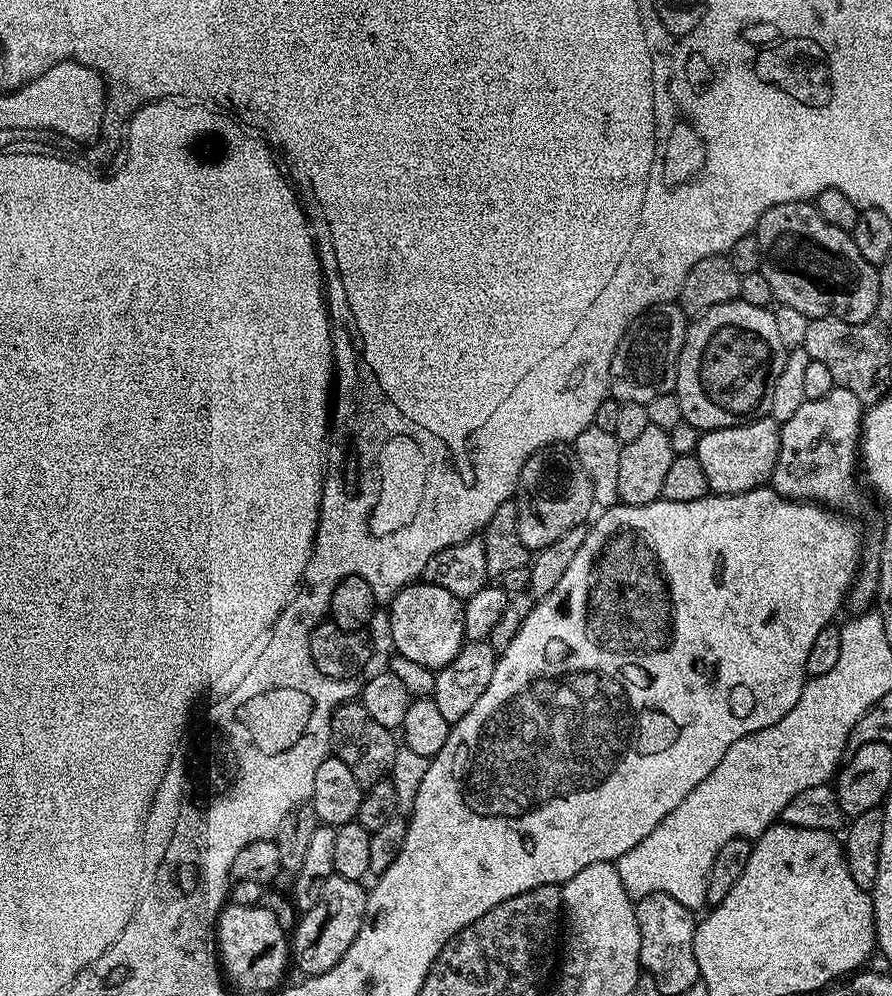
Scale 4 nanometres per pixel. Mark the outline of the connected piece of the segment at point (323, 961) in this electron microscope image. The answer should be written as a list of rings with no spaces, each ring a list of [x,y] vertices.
[[[333,874],[322,886],[318,902],[299,918],[300,925],[290,936],[290,956],[294,964],[301,968],[305,977],[317,976],[330,970],[350,950],[358,930],[364,925],[368,892],[359,880],[342,878]]]

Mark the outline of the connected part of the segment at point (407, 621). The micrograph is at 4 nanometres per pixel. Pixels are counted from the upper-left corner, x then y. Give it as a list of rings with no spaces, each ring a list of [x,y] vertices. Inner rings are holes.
[[[407,584],[393,597],[388,609],[388,628],[392,631],[392,644],[396,647],[395,651],[410,658],[410,662],[439,670],[454,662],[466,643],[461,597],[450,594],[450,590],[446,590],[441,584]]]

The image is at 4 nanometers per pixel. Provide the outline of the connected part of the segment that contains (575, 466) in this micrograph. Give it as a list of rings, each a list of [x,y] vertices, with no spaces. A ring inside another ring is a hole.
[[[549,446],[543,451],[536,452],[522,466],[520,482],[516,487],[514,499],[518,506],[518,538],[522,538],[522,542],[530,550],[539,550],[550,546],[550,542],[558,542],[558,538],[562,538],[566,530],[574,530],[574,526],[584,524],[587,516],[593,515],[592,480],[575,455],[571,451],[564,451],[568,450],[560,446]]]

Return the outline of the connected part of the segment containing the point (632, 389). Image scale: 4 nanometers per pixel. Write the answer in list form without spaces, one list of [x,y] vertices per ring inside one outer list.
[[[669,302],[649,308],[631,328],[616,348],[610,366],[608,390],[611,399],[620,404],[642,404],[667,392],[675,393],[676,371],[682,354],[684,339],[688,333],[689,317],[679,303]]]

